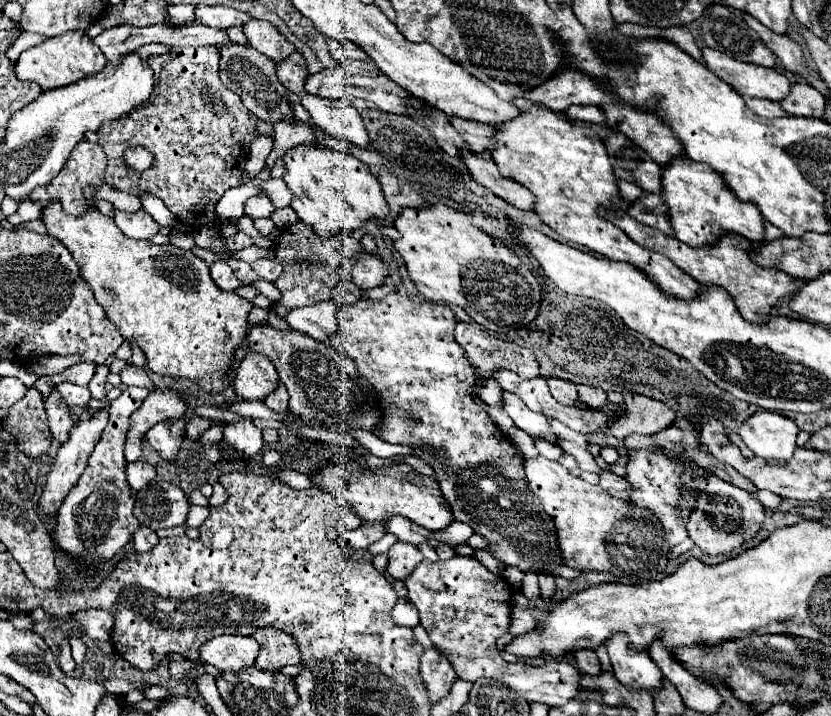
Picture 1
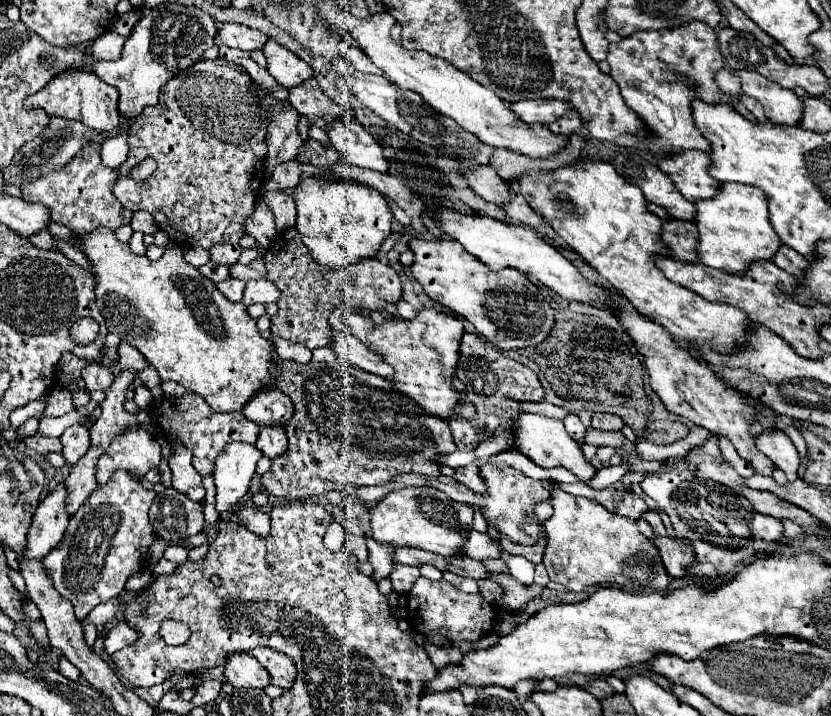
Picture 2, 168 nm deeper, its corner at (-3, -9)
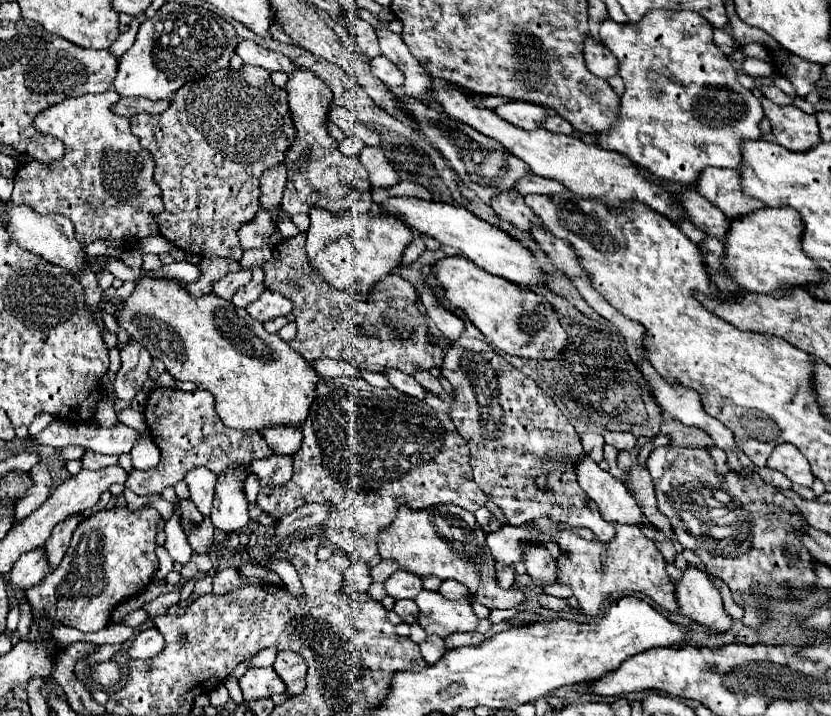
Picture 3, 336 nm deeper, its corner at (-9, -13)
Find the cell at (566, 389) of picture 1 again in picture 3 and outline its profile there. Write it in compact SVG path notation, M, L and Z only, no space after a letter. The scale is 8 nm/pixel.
M582 433L580 441L582 441L582 447L584 447L584 453L588 457L592 457L596 463L604 457L604 453L602 453L602 447L604 447L602 435L598 435L598 433Z

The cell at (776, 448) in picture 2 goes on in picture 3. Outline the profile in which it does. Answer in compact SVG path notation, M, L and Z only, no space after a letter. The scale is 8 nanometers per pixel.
M788 443L776 445L776 449L768 457L768 467L782 471L792 483L812 487L814 475L810 471L810 465L794 445L788 445Z

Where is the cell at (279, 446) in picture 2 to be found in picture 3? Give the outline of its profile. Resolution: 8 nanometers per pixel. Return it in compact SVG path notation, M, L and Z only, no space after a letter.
M270 455L268 459L252 461L254 475L262 477L262 485L286 483L292 477L292 457L290 455Z

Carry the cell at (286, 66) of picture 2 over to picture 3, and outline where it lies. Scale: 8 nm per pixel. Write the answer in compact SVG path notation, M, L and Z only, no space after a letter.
M296 69L290 73L286 83L288 105L292 111L296 139L286 153L286 167L288 167L288 183L282 197L282 209L290 215L308 213L312 207L322 207L332 213L340 211L356 211L366 213L372 207L370 199L370 181L368 173L362 167L358 157L346 157L340 153L338 141L328 135L324 123L326 113L332 103L332 91L320 77L310 73L308 69Z

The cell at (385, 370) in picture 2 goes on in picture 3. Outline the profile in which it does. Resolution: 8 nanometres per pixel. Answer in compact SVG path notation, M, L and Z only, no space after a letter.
M392 369L392 373L384 373L384 375L390 381L390 385L396 387L398 391L402 391L406 395L412 395L412 397L420 397L420 399L426 397L424 387L414 377L408 377L406 373L400 373L398 369Z

